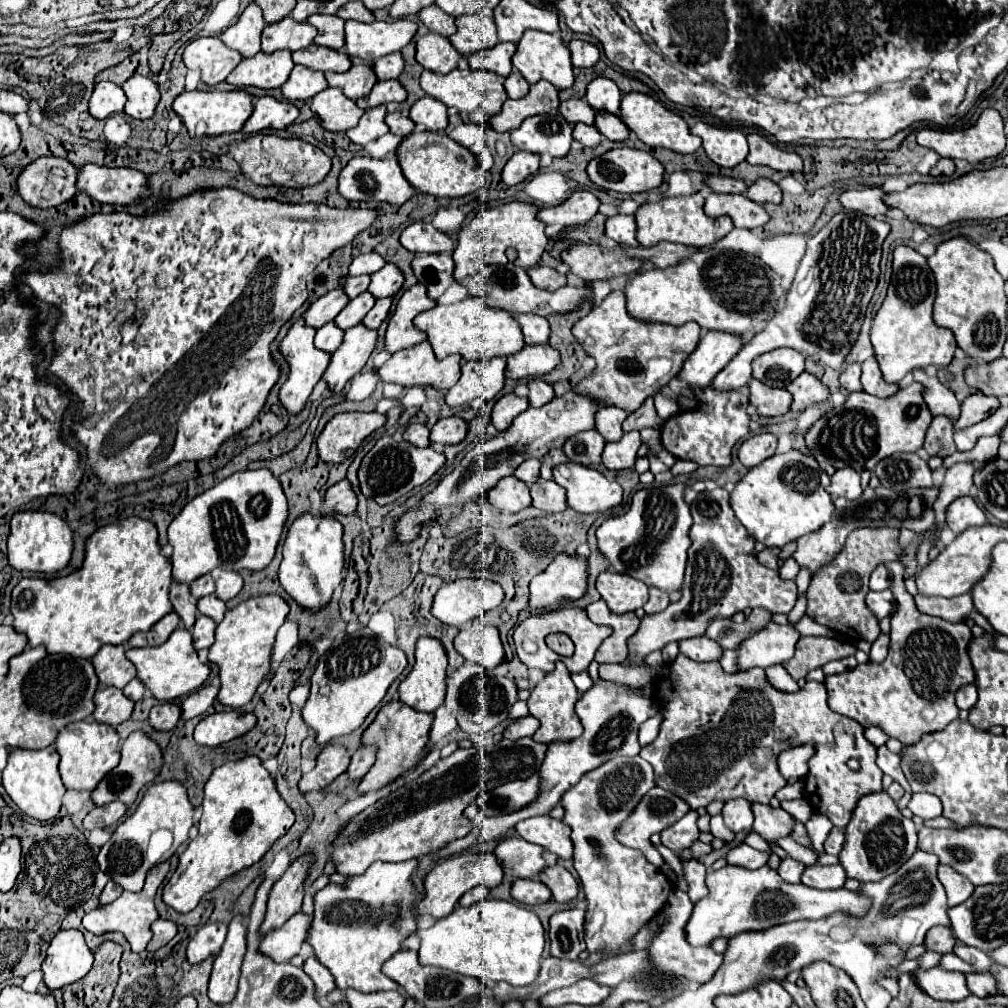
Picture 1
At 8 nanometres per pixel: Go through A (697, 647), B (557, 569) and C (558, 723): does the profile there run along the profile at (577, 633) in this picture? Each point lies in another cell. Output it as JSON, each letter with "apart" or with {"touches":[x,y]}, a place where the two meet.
{"A":"apart","B":{"touches":[548,611]},"C":{"touches":[564,664]}}

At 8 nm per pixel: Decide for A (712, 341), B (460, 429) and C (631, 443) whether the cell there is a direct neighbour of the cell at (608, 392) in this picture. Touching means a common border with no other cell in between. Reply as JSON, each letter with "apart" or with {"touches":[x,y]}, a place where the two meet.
{"A":{"touches":[691,354]},"B":"apart","C":"apart"}

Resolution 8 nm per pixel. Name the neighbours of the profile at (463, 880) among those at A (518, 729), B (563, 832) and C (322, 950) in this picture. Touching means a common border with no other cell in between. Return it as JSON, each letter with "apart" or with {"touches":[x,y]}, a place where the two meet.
{"A":"apart","B":"apart","C":{"touches":[413,906]}}

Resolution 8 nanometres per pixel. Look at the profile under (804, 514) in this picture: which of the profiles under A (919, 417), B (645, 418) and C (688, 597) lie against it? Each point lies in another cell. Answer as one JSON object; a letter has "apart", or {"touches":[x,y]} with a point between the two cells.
{"A":{"touches":[816,460]},"B":"apart","C":{"touches":[739,520]}}

